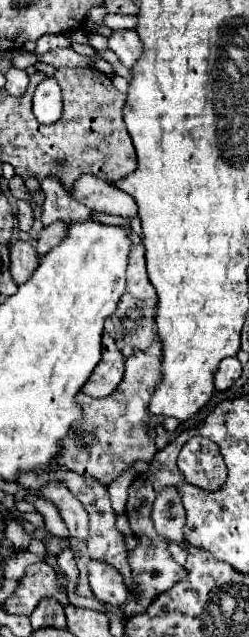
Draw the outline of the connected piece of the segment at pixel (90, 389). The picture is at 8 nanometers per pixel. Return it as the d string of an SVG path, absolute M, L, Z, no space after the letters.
M106 332L102 336L102 348L102 360L82 390L92 398L106 398L108 394L112 394L124 376L124 356Z

